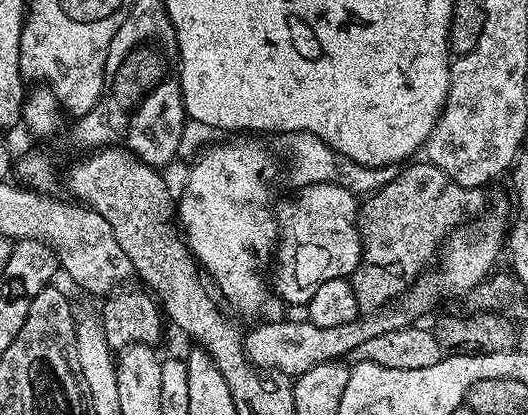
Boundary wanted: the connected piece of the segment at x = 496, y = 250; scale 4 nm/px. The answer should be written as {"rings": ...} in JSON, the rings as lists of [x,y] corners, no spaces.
{"rings":[[[489,215],[476,217],[472,222],[458,228],[445,241],[439,252],[441,266],[437,272],[430,271],[408,285],[407,291],[399,300],[401,308],[390,307],[376,314],[365,314],[347,322],[347,326],[315,326],[309,322],[291,322],[284,318],[278,319],[278,324],[261,324],[249,337],[247,355],[250,361],[258,369],[276,370],[285,376],[296,378],[311,370],[311,366],[328,360],[352,357],[353,351],[363,346],[363,342],[375,338],[375,334],[387,334],[387,330],[406,327],[410,323],[409,316],[421,316],[424,312],[431,311],[444,296],[463,296],[472,288],[473,291],[478,289],[494,271],[493,263],[500,252],[502,255],[503,245],[507,240],[506,217],[504,220],[501,216]]]}

